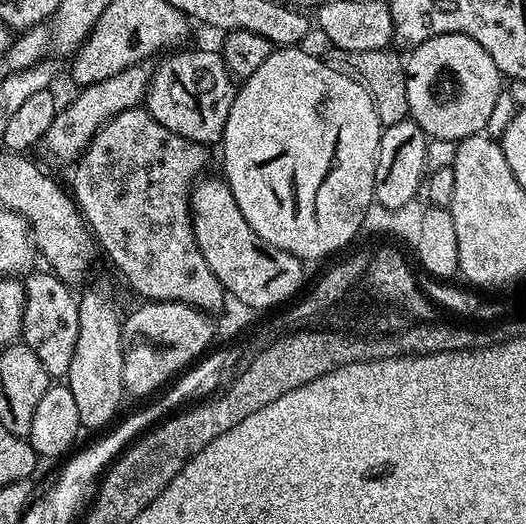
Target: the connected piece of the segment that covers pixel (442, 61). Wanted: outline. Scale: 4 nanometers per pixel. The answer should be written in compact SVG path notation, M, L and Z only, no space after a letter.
M458 33L432 37L412 50L405 61L405 78L409 117L425 132L426 138L434 142L456 143L476 133L485 133L487 119L491 119L491 111L495 108L495 99L499 99L503 92L503 74L495 67L495 59L491 59L475 39Z

